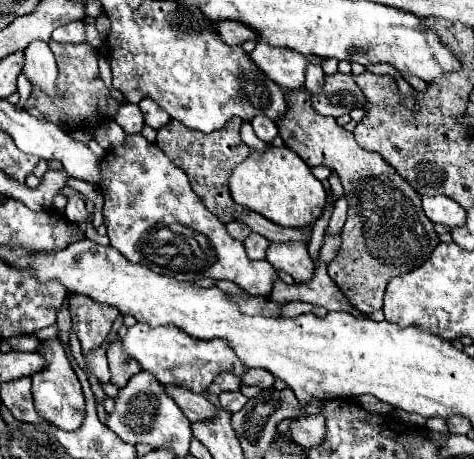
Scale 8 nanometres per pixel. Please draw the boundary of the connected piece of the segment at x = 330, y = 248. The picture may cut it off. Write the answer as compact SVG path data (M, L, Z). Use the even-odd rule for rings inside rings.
M337 234L337 236L327 236L327 240L325 240L323 246L321 246L319 258L321 258L325 264L329 264L329 262L337 256L339 246L341 246L341 236L339 236L339 234Z

